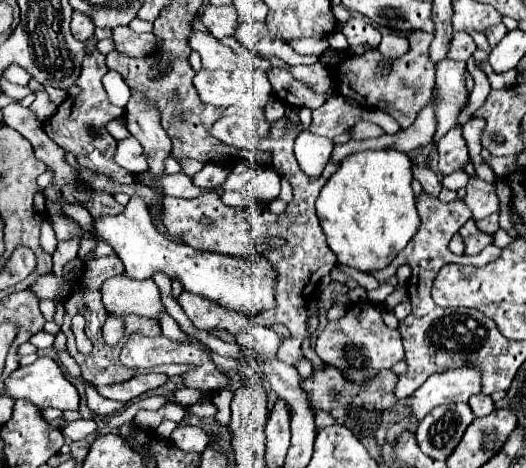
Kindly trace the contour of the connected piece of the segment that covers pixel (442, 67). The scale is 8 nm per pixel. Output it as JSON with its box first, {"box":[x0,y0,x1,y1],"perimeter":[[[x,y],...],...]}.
{"box":[432,59,468,145],"perimeter":[[[444,59],[436,65],[436,93],[434,93],[434,105],[436,105],[436,133],[432,143],[436,145],[458,121],[458,115],[462,113],[466,101],[468,101],[468,89],[464,81],[466,63],[458,63],[452,59]]]}

